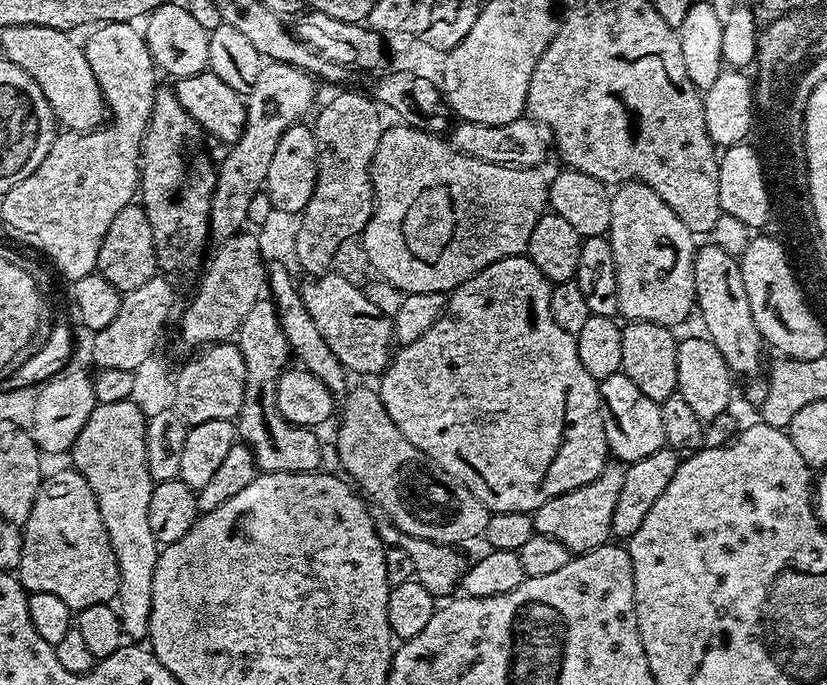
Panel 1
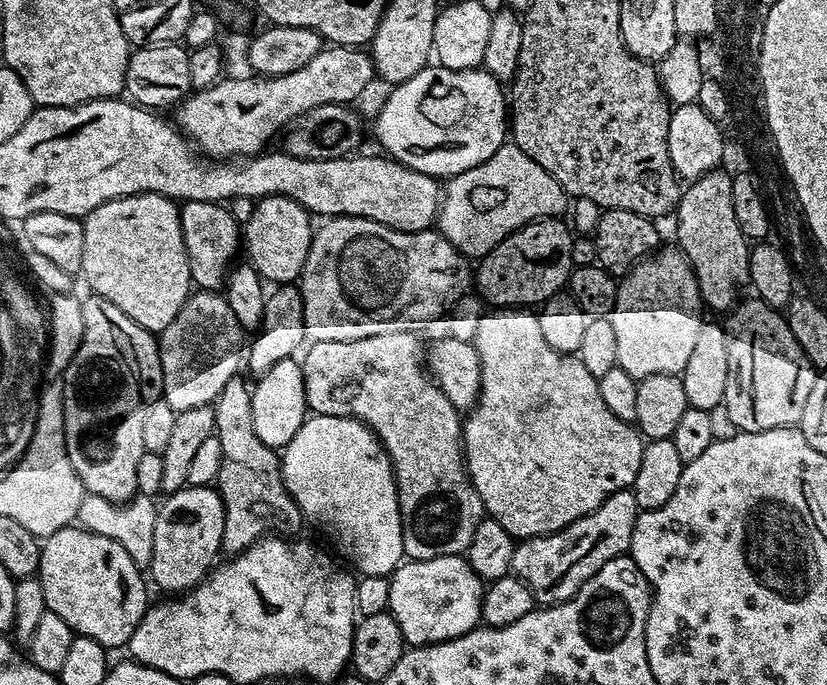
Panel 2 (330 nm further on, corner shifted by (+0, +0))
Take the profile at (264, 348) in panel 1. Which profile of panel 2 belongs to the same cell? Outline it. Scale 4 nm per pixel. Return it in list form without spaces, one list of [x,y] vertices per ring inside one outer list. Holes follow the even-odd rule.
[[[240,374],[232,376],[226,382],[226,386],[222,386],[218,398],[212,404],[214,422],[216,423],[214,434],[218,438],[218,442],[222,442],[222,466],[215,479],[224,507],[224,529],[220,547],[228,554],[244,552],[251,544],[255,544],[257,540],[267,537],[269,534],[296,534],[301,531],[301,528],[296,525],[296,516],[300,512],[300,507],[296,505],[294,498],[286,490],[286,482],[280,469],[281,457],[278,455],[277,449],[260,441],[254,432],[254,421],[251,414],[253,389],[249,382],[247,384],[243,380],[242,376]]]

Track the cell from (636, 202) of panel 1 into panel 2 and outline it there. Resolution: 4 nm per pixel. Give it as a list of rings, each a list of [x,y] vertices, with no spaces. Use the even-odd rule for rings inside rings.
[[[661,247],[645,256],[639,264],[632,267],[631,272],[619,281],[616,290],[616,301],[610,317],[614,326],[614,335],[618,338],[618,362],[616,366],[626,370],[626,374],[630,374],[633,380],[637,382],[645,380],[650,374],[674,376],[683,372],[696,344],[698,330],[702,323],[702,317],[700,317],[702,301],[696,275],[692,273],[690,262],[679,247],[671,247]]]

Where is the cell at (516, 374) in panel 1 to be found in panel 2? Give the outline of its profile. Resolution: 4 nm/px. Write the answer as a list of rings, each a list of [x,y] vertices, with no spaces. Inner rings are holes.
[[[508,306],[503,310],[492,310],[492,313],[481,315],[472,344],[478,350],[480,363],[480,391],[470,409],[462,420],[462,451],[464,466],[468,477],[472,479],[474,490],[478,490],[478,498],[482,498],[485,513],[502,526],[517,541],[528,540],[532,536],[545,536],[551,532],[570,526],[578,518],[590,514],[606,497],[613,492],[631,489],[634,478],[638,474],[638,466],[642,466],[645,439],[631,423],[622,421],[613,413],[599,393],[599,379],[571,352],[559,352],[542,338],[540,317],[535,311],[525,310],[520,306]]]

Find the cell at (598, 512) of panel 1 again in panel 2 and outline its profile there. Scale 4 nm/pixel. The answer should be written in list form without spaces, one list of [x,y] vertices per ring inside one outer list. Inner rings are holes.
[[[632,491],[613,492],[590,514],[570,522],[570,526],[545,536],[519,541],[514,550],[512,572],[532,589],[532,598],[537,605],[566,602],[574,598],[580,587],[594,578],[606,562],[625,555],[631,549],[634,526],[641,511]]]

